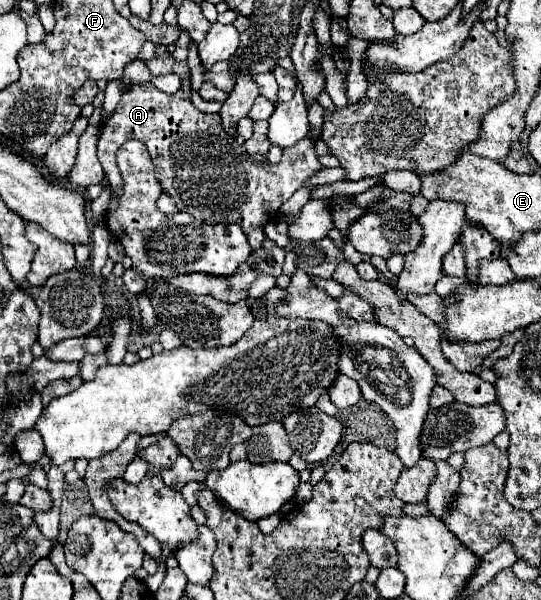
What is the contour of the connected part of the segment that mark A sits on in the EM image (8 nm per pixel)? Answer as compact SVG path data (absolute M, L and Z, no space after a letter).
M156 46L156 54L146 60L146 66L152 72L152 76L168 74L168 72L178 74L182 78L182 88L176 94L164 94L164 92L156 90L150 82L144 82L144 84L130 86L130 88L124 90L122 100L118 102L116 110L106 120L106 124L102 126L102 134L100 134L100 140L98 140L98 160L100 160L104 172L108 176L110 184L116 190L122 188L120 170L116 166L116 150L128 140L140 140L148 148L148 152L150 152L150 156L156 164L156 178L160 180L164 192L172 196L172 200L176 202L180 212L188 212L190 216L194 216L194 218L198 218L206 224L234 222L244 230L250 246L254 250L260 248L262 242L264 242L264 224L268 220L276 218L278 208L302 186L302 182L306 178L310 178L318 170L322 170L322 164L318 162L318 154L314 150L314 142L310 138L304 138L304 140L296 142L294 146L284 148L280 164L256 162L248 156L246 148L236 142L236 138L228 136L222 130L220 114L204 114L192 104L188 62L178 62L178 60L172 58L172 52L166 46Z

